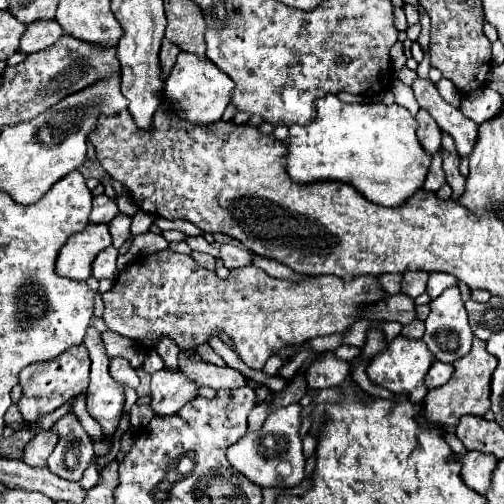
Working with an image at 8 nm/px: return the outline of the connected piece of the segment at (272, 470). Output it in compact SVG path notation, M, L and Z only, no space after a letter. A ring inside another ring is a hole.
M290 404L286 408L274 410L258 432L246 432L236 444L230 446L228 462L260 488L298 486L304 480L304 466L306 466L306 458L302 452L302 438L300 438L300 426L302 426L300 414L302 414L300 404ZM258 440L260 448L262 446L268 448L268 458L262 456L262 452L258 454Z

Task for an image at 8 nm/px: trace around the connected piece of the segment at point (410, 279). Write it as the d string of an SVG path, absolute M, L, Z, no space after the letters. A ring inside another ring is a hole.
M406 272L402 276L402 292L410 298L418 298L424 294L428 282L428 272Z

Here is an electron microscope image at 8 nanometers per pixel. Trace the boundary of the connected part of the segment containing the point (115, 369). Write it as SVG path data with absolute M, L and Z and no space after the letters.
M110 358L110 376L116 382L126 384L130 388L138 388L138 382L140 382L138 376L136 376L136 370L124 358Z

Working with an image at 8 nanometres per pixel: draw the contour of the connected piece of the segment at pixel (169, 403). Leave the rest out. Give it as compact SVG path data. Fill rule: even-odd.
M180 370L152 372L152 410L158 416L170 416L184 404L198 398L200 384Z

